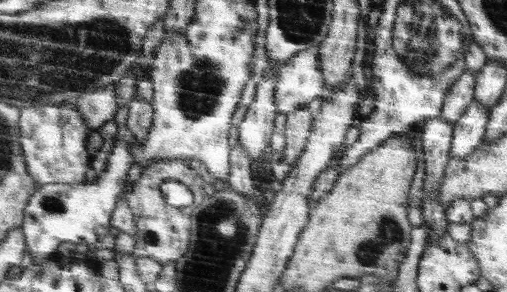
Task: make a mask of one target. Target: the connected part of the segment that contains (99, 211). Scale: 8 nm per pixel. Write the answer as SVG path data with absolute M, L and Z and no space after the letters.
M118 140L109 157L107 168L93 183L60 184L40 186L25 210L25 233L27 249L34 258L34 264L42 264L57 256L62 242L86 242L95 245L110 235L113 216L121 195L129 189L128 172L135 163L133 145L126 140Z

